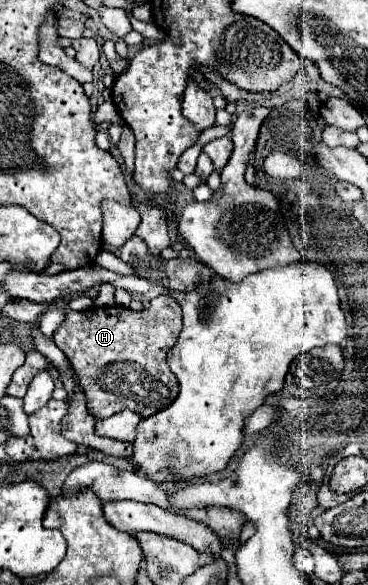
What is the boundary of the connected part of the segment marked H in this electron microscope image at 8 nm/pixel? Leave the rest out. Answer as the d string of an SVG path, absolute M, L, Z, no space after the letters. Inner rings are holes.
M160 295L152 299L152 305L142 311L132 311L128 307L92 307L86 311L72 311L66 307L66 321L56 329L54 343L58 349L64 351L68 361L72 363L72 369L78 377L78 385L84 389L88 411L96 419L110 417L114 413L120 413L122 409L130 409L138 413L142 419L166 409L174 403L178 397L178 379L168 369L166 355L176 343L178 335L182 331L182 311L180 305L168 297Z

